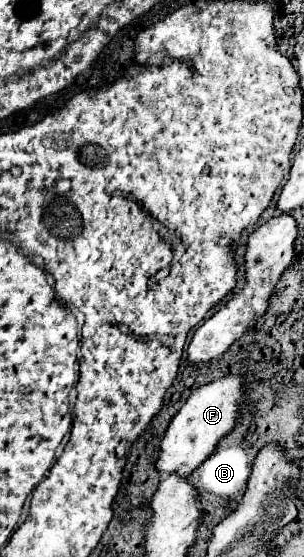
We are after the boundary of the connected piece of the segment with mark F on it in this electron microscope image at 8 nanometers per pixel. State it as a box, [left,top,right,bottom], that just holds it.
[155,375,245,477]

